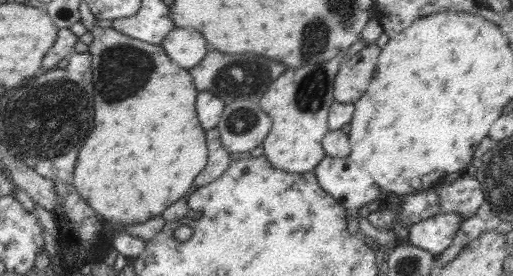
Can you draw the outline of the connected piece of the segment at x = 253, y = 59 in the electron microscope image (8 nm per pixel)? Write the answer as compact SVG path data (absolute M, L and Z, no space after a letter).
M209 50L198 66L194 66L188 71L192 75L192 82L196 90L208 91L218 96L224 103L230 104L230 102L243 97L259 101L261 95L268 90L270 82L276 80L278 74L284 72L284 68L286 66L282 62L262 58L258 54L222 54L216 50Z

